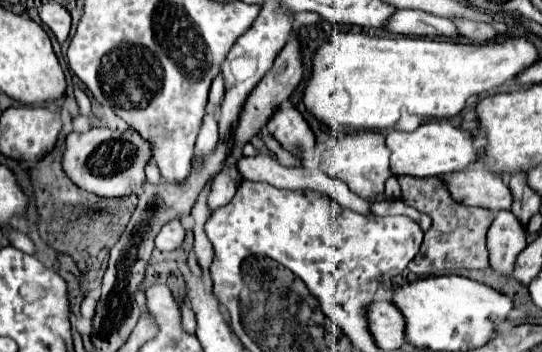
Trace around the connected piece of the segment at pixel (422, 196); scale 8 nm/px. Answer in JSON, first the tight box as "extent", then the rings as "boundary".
{"extent":[397,175,493,277],"boundary":[[[408,175],[397,177],[401,187],[403,203],[415,207],[421,213],[427,213],[433,219],[431,229],[425,233],[423,247],[419,255],[409,263],[409,271],[427,277],[443,275],[457,269],[487,269],[489,251],[487,251],[487,231],[493,223],[493,213],[483,207],[469,207],[455,201],[447,185],[439,177],[416,178]]]}

